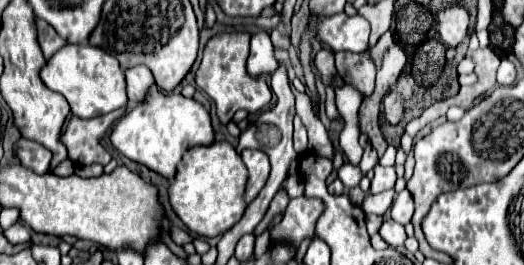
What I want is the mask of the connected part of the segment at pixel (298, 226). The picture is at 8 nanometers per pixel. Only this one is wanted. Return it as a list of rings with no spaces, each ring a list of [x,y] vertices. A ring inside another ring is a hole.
[[[293,198],[287,206],[283,220],[269,230],[273,242],[283,242],[291,248],[299,248],[299,244],[309,238],[317,238],[315,224],[317,218],[323,214],[325,204],[317,198]]]

